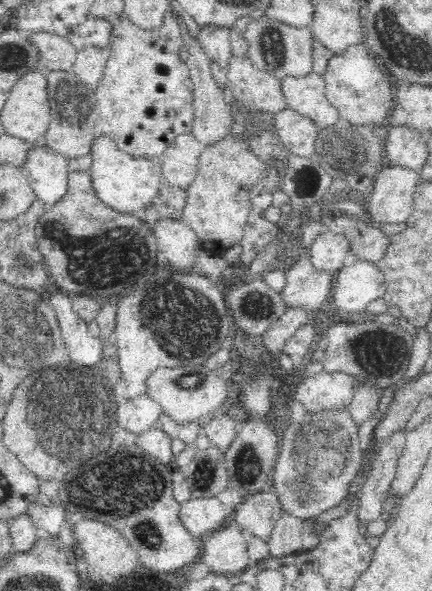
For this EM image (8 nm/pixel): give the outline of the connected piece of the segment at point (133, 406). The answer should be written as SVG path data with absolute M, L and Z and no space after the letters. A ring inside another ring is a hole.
M147 394L130 399L125 404L119 402L117 421L119 426L129 432L130 438L139 436L145 430L158 428L158 419L161 414L161 406ZM153 412L157 412L157 420L153 420Z

